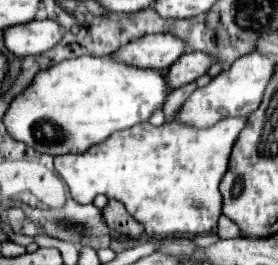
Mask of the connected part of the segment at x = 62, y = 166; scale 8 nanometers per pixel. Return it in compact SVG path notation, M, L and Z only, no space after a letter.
M226 117L208 129L192 129L180 123L164 123L160 127L140 123L132 129L112 133L112 137L92 145L84 153L54 157L54 167L66 181L74 201L92 203L96 195L116 199L124 203L128 213L144 225L148 235L206 235L212 231L212 227L216 227L216 221L222 213L222 195L218 185L228 169L232 145L244 125L246 119L236 117Z

